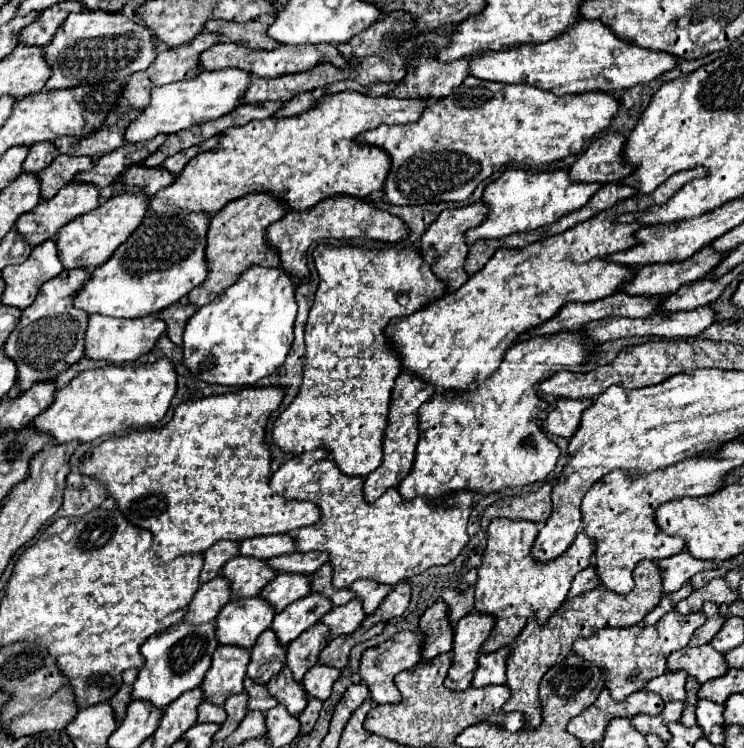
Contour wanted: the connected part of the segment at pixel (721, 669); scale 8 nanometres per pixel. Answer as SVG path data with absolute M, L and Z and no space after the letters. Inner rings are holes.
M710 644L700 648L684 648L668 656L668 670L686 670L700 684L720 678L726 674L728 666L724 654L714 650Z

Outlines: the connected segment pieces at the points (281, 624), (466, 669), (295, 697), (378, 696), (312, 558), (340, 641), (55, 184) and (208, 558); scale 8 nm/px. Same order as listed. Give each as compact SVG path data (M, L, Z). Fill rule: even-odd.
M308 594L294 604L286 606L282 612L274 616L272 630L276 632L280 644L288 646L294 638L298 638L304 630L318 624L324 614L332 610L332 602L324 598L324 594Z
M472 612L464 616L454 626L454 650L452 650L452 666L448 670L448 678L444 682L450 690L464 690L472 684L480 646L488 638L494 626L494 616Z
M284 666L268 684L268 692L288 708L290 714L298 716L306 706L306 692L304 688L292 678L292 672L288 666Z
M400 630L398 634L394 634L392 640L364 650L362 664L360 664L360 676L366 682L366 686L370 688L370 698L376 704L396 704L396 702L400 702L400 692L394 686L394 676L402 670L408 670L408 668L416 666L422 660L422 644L424 644L424 634L420 630L418 632Z
M288 554L288 556L276 556L270 558L268 564L276 572L290 572L290 574L314 574L324 562L328 562L328 554Z
M354 634L338 636L338 638L330 640L330 644L320 654L320 662L334 666L334 668L344 668L350 660L350 650L352 650L354 644L356 644Z
M56 156L54 162L42 170L38 174L40 180L40 196L42 200L48 200L52 196L56 196L56 192L66 186L76 172L84 172L84 170L92 170L94 162L92 158L84 158L84 156Z
M216 542L210 550L206 550L204 554L204 568L202 568L202 574L200 574L200 580L202 582L210 582L212 578L216 578L220 574L220 570L224 568L224 564L238 554L238 546L240 542Z

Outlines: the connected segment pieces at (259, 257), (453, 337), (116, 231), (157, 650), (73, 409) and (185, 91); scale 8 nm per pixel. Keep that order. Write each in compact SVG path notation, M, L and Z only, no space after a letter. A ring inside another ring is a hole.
M270 194L242 196L240 200L230 202L224 210L214 214L210 218L208 246L206 246L208 278L188 294L188 302L196 308L210 304L216 296L220 296L226 288L230 288L238 280L238 276L244 270L248 270L252 264L266 266L266 268L278 268L280 266L278 254L270 248L264 234L266 234L266 228L272 222L280 220L284 214L286 214L286 208Z
M638 194L634 198L616 202L616 206L588 218L586 222L576 224L574 228L562 234L550 236L536 244L528 244L524 248L496 250L496 254L486 262L486 266L474 276L470 276L462 288L438 298L436 302L424 306L412 316L394 318L388 324L386 336L392 342L394 350L400 354L404 368L408 368L418 378L444 390L460 390L460 392L474 390L480 382L484 382L484 378L488 378L500 366L506 350L518 340L522 332L528 332L544 324L546 320L556 316L568 302L602 300L620 290L620 282L624 282L624 278L632 278L632 270L628 270L628 266L616 266L606 258L608 254L628 250L628 246L636 242L632 234L636 234L640 226L636 226L634 222L620 224L616 222L616 218L624 212L646 210L652 204L656 204L654 194Z
M122 194L106 200L96 210L80 218L74 218L72 222L68 222L68 226L62 226L54 238L62 266L66 270L72 268L94 270L96 266L102 266L110 258L110 254L136 230L136 226L142 222L146 212L148 212L148 196Z
M178 622L162 632L152 634L142 646L142 654L146 658L146 662L134 682L132 698L134 700L148 700L156 708L164 710L180 694L202 684L202 680L210 668L212 654L218 646L220 644L216 642L216 626L212 622L210 624L208 622L206 624Z
M168 358L154 364L110 364L104 368L86 370L76 376L66 388L58 390L54 402L34 422L34 430L50 434L54 444L68 444L72 440L92 442L104 434L118 434L140 430L158 424L176 394L176 372Z
M226 68L226 70L216 70L216 72L200 72L192 80L184 82L172 82L166 86L160 86L152 90L150 94L150 104L142 110L140 116L136 116L128 128L126 128L126 142L136 144L136 142L146 142L152 140L158 134L176 134L180 130L186 130L194 124L204 124L210 120L216 120L240 106L240 98L244 90L248 88L248 78L244 70L238 68Z

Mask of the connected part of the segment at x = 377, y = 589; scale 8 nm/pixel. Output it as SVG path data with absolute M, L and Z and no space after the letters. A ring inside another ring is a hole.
M360 580L360 582L354 582L350 586L350 590L354 590L356 596L364 602L366 614L372 614L380 606L380 602L388 596L392 586L380 586L378 582L364 582L364 580Z

